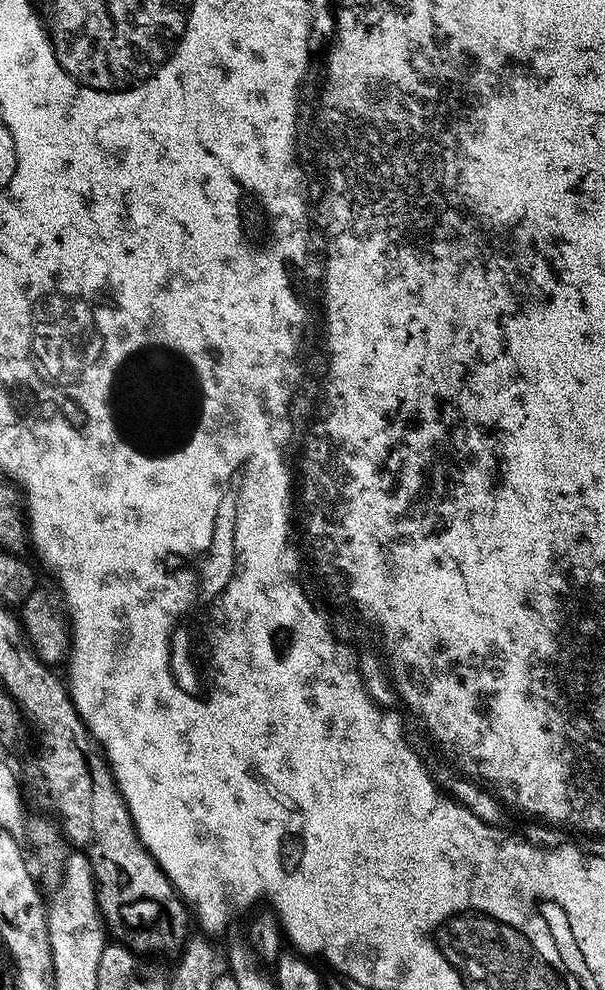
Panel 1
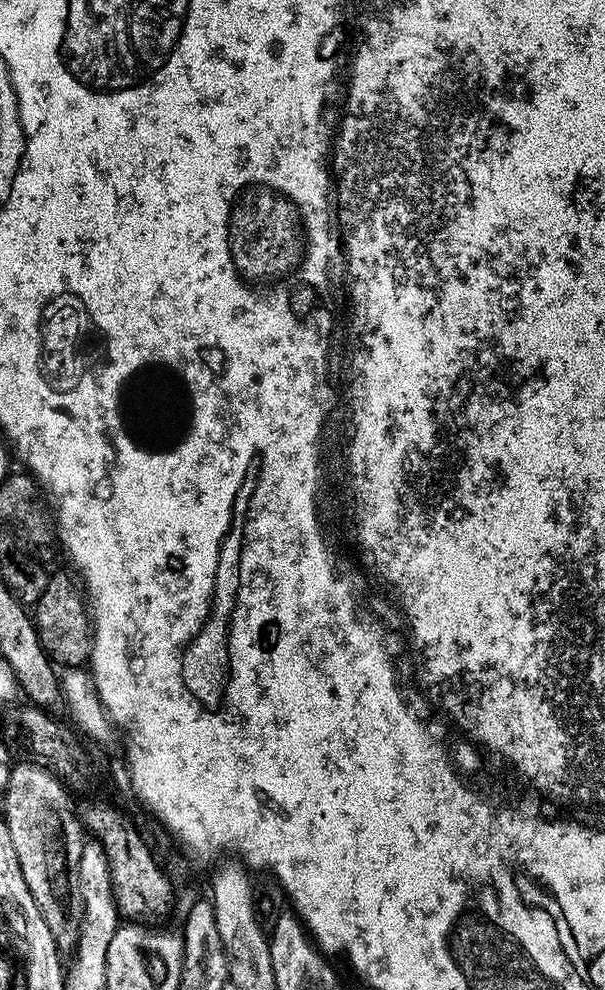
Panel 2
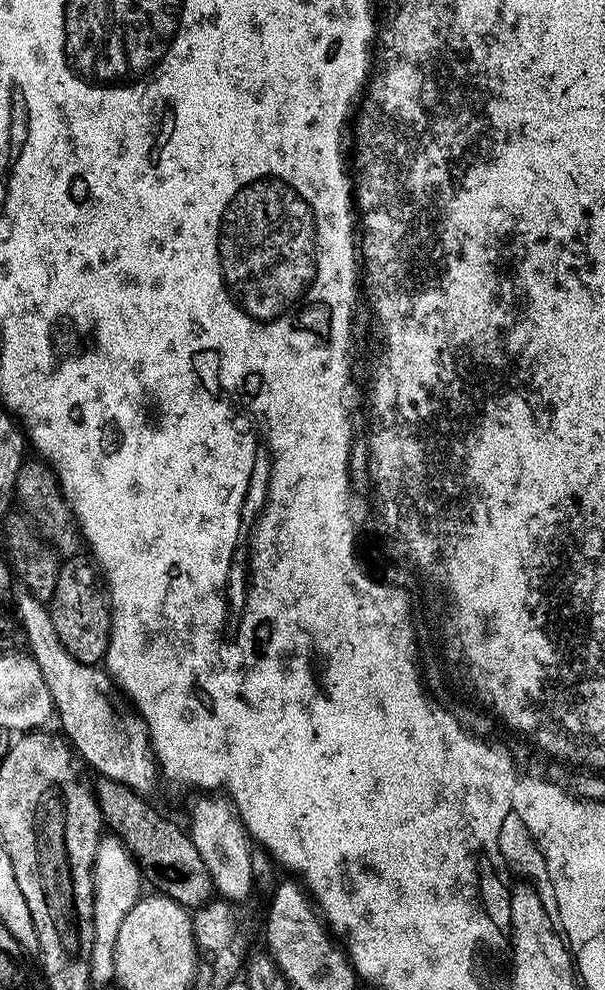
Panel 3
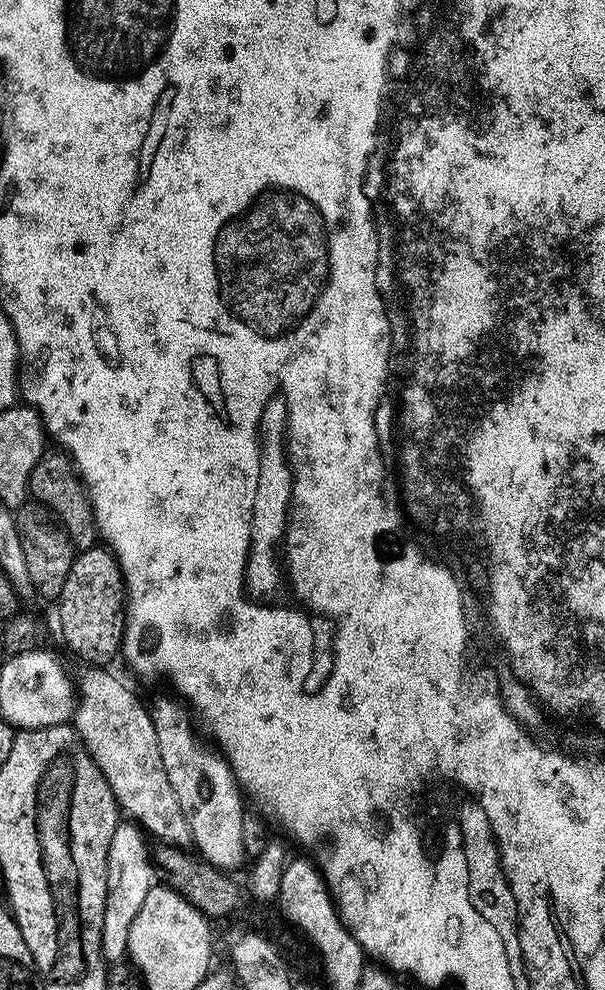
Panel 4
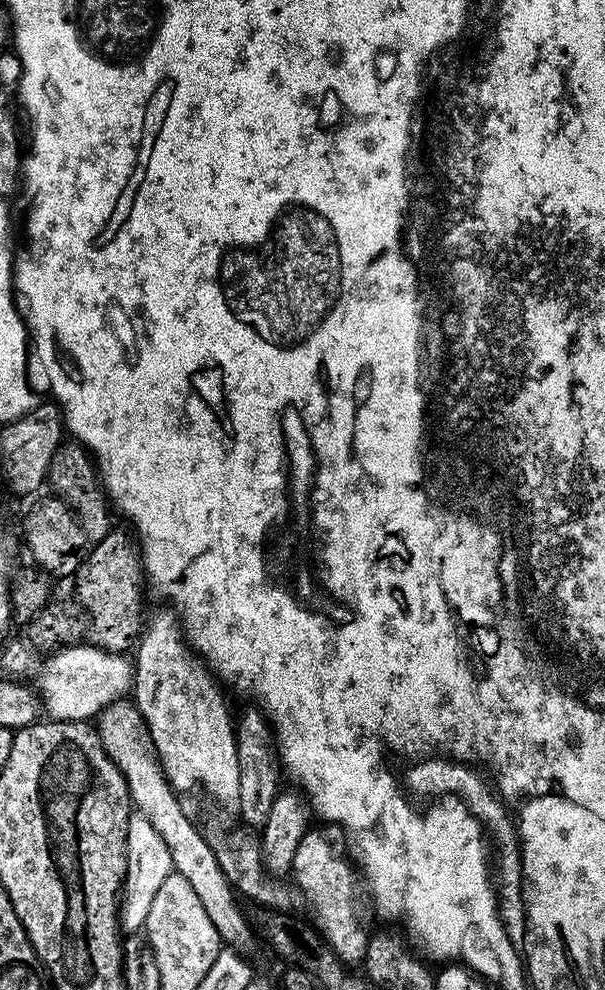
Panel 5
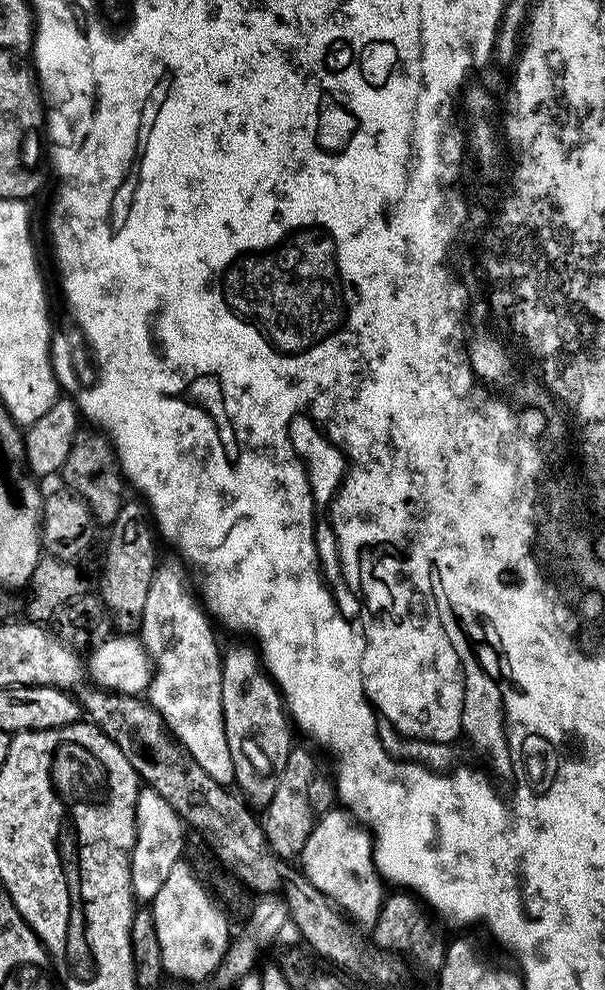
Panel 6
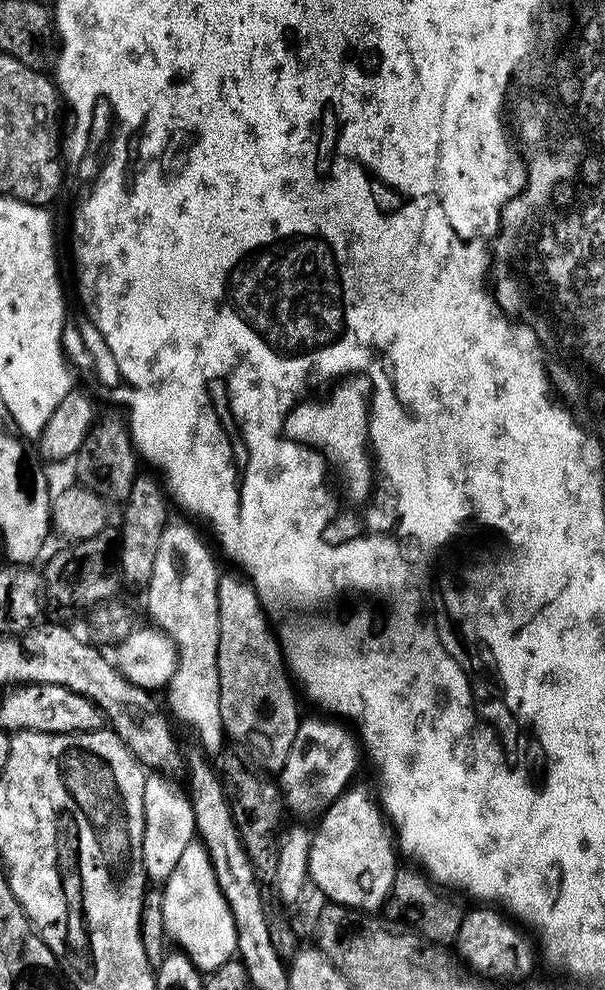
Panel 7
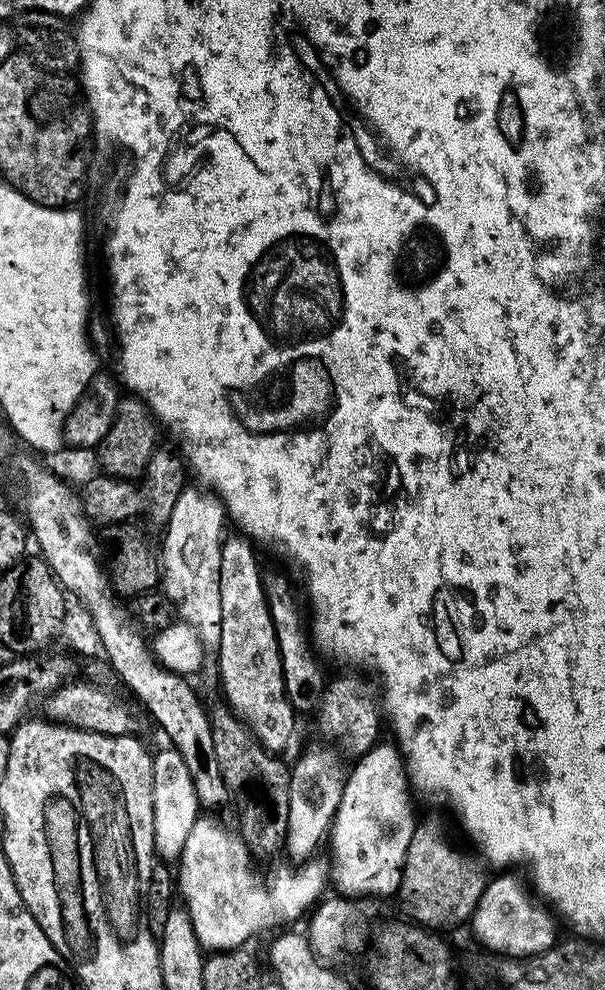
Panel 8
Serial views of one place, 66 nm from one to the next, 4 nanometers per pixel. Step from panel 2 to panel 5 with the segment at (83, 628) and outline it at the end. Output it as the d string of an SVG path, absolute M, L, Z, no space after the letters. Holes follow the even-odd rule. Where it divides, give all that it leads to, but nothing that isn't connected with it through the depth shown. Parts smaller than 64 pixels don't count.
M113 530L106 538L95 541L74 577L77 600L75 603L89 620L87 643L107 652L121 654L131 653L137 647L146 625L144 566L140 563L137 541L129 536L119 530Z

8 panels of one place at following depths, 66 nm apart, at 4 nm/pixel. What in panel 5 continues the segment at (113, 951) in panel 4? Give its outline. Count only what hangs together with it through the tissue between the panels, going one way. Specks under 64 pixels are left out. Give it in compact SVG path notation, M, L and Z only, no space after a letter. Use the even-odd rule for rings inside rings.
M137 810L133 811L128 820L126 850L128 851L128 861L126 862L126 874L120 893L118 919L121 933L136 934L143 929L146 914L150 914L150 905L154 902L154 897L157 896L162 882L166 882L166 878L172 875L174 869L166 842L162 840L158 831L151 826L149 819Z

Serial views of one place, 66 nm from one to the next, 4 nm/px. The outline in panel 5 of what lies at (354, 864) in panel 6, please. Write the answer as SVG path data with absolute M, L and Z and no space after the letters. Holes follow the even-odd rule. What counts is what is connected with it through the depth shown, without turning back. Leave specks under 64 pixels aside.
M310 830L304 835L302 842L298 842L290 880L295 891L304 895L304 900L312 911L312 920L316 923L315 931L324 943L334 950L342 963L360 966L364 963L370 932L360 925L360 916L356 913L358 872L353 868L336 853L335 846L322 833Z

